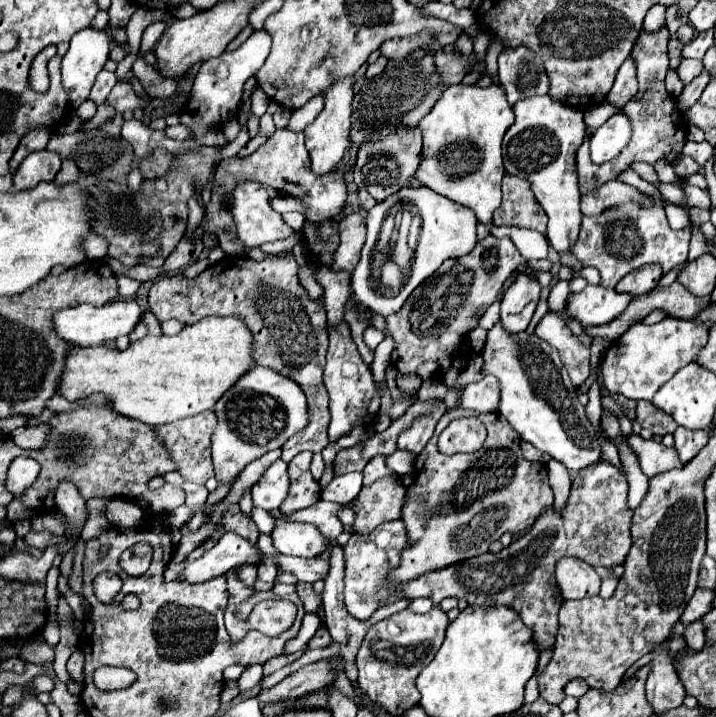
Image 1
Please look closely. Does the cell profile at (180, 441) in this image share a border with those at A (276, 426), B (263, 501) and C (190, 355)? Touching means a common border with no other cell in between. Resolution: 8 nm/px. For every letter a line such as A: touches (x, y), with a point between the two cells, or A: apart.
A: touches (210, 442)
B: apart
C: touches (183, 418)

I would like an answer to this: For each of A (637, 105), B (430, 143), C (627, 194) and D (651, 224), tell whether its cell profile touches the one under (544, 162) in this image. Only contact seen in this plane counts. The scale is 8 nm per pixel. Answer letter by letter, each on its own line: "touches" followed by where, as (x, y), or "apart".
A: touches (575, 163)
B: touches (502, 139)
C: touches (580, 207)
D: touches (578, 233)

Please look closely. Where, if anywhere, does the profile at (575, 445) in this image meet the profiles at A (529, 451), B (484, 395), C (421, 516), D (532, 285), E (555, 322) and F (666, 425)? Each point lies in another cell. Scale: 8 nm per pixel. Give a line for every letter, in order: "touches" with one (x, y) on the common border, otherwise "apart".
A: touches (537, 448)
B: touches (498, 389)
C: touches (510, 424)
D: touches (507, 330)
E: touches (559, 357)
F: apart

